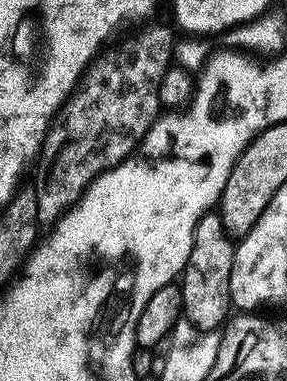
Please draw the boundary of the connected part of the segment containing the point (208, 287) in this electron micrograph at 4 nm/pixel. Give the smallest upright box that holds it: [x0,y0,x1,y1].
[180,212,235,330]

